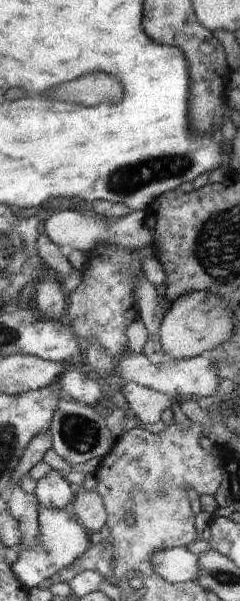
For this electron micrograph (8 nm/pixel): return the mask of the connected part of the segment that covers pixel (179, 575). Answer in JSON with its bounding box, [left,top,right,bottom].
[148,548,199,584]

